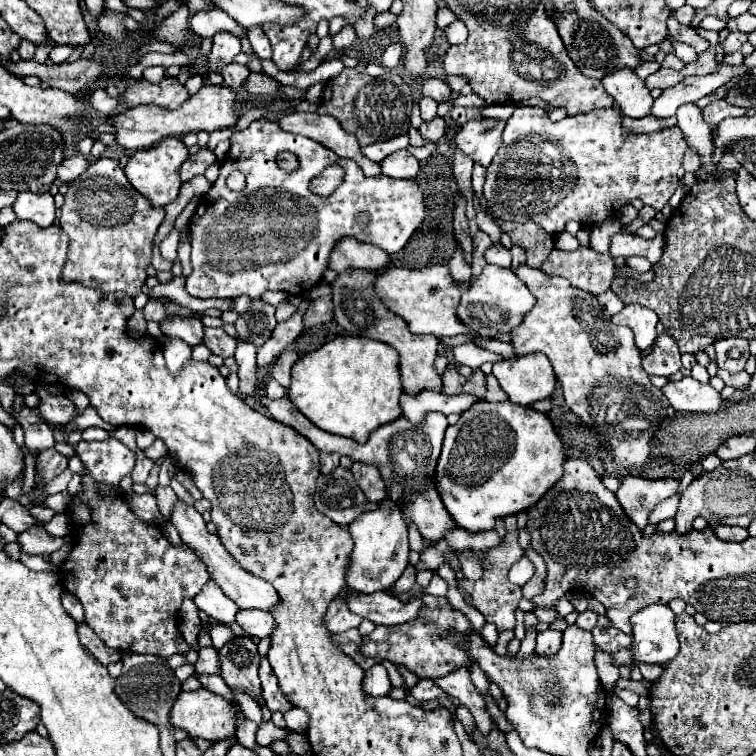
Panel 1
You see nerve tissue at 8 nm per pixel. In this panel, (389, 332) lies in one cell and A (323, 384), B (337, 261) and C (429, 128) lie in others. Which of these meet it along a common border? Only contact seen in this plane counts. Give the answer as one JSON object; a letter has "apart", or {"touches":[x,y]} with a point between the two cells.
{"A":{"touches":[389,345]},"B":{"touches":[357,269]},"C":"apart"}

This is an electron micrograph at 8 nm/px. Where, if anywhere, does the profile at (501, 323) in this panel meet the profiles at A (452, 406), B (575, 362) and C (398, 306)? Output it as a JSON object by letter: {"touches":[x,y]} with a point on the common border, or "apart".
{"A":"apart","B":{"touches":[531,293]},"C":{"touches":[459,318]}}

